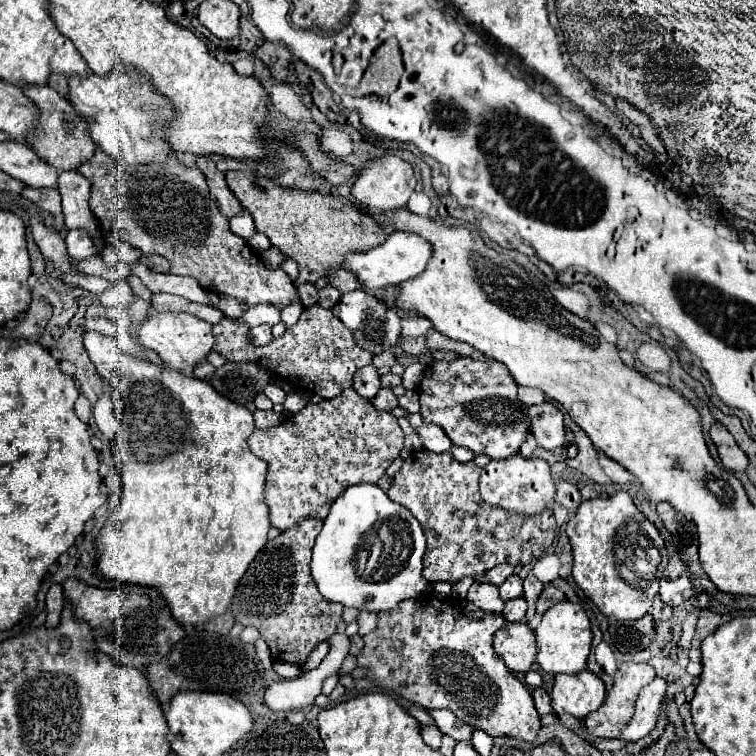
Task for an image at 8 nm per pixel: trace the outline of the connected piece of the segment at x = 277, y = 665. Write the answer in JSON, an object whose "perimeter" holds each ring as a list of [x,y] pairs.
{"perimeter":[[[274,662],[273,669],[284,679],[294,679],[300,676],[300,668],[288,662]]]}

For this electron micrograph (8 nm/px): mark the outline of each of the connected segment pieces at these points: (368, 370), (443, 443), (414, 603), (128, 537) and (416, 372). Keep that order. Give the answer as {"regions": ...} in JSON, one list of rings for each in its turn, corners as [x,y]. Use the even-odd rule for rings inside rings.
{"regions":[[[[364,366],[364,368],[360,368],[360,370],[356,372],[352,388],[354,388],[362,398],[370,400],[370,398],[374,398],[374,396],[378,394],[378,390],[380,390],[380,374],[376,372],[374,366]]],[[[410,414],[408,420],[410,420],[410,424],[414,428],[418,428],[420,440],[422,440],[426,450],[432,450],[436,454],[452,450],[454,444],[450,444],[450,438],[446,436],[446,432],[442,432],[442,428],[438,428],[434,424],[422,424],[422,416],[420,414]]],[[[424,592],[420,598],[404,600],[390,612],[380,612],[378,618],[376,630],[364,636],[364,650],[358,656],[358,666],[368,668],[368,678],[422,708],[450,708],[460,720],[466,720],[472,728],[480,728],[494,738],[514,736],[524,742],[536,740],[542,724],[534,700],[526,686],[506,668],[504,660],[492,648],[494,632],[506,622],[500,614],[472,620],[462,614],[458,602],[442,600],[434,592]]],[[[86,330],[84,336],[84,348],[90,354],[90,360],[94,362],[96,370],[100,376],[104,376],[106,380],[110,380],[116,386],[116,392],[112,396],[114,404],[116,404],[116,414],[120,418],[120,432],[118,432],[118,456],[120,456],[120,474],[124,480],[124,488],[122,488],[122,502],[120,508],[114,510],[110,514],[108,522],[96,538],[96,548],[98,551],[97,573],[104,578],[112,578],[118,580],[120,584],[137,584],[138,586],[146,586],[146,588],[156,588],[159,593],[168,602],[170,612],[174,616],[174,620],[178,620],[182,626],[198,626],[204,624],[216,616],[222,616],[230,602],[232,596],[236,592],[236,586],[240,582],[240,578],[246,574],[250,562],[254,560],[254,556],[266,546],[268,542],[268,530],[270,530],[270,514],[268,514],[268,506],[264,500],[264,484],[266,484],[266,462],[258,456],[254,456],[248,448],[248,436],[254,432],[254,418],[252,412],[246,406],[238,406],[230,400],[226,400],[224,396],[220,396],[206,380],[198,380],[192,376],[184,376],[182,372],[176,370],[162,370],[160,366],[148,362],[148,360],[136,360],[132,356],[126,356],[124,352],[120,352],[112,340],[100,332],[90,332]],[[109,520],[114,522],[112,532],[108,532]]],[[[418,362],[406,366],[406,370],[404,370],[404,374],[402,374],[402,386],[404,386],[406,390],[410,390],[410,388],[414,390],[414,388],[418,386],[420,378],[422,378],[422,372],[424,372],[424,366],[420,366]]]]}

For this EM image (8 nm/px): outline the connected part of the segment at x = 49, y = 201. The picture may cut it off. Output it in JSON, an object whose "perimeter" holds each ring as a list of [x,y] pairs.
{"perimeter":[[[24,188],[24,198],[28,198],[32,204],[36,204],[42,212],[52,214],[54,218],[62,218],[62,206],[60,206],[60,192],[50,188]]]}

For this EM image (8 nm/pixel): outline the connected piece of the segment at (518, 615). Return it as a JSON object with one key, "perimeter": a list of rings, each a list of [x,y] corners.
{"perimeter":[[[514,598],[514,600],[506,602],[504,612],[502,612],[502,616],[508,622],[522,622],[524,614],[526,614],[526,600],[524,598]]]}

